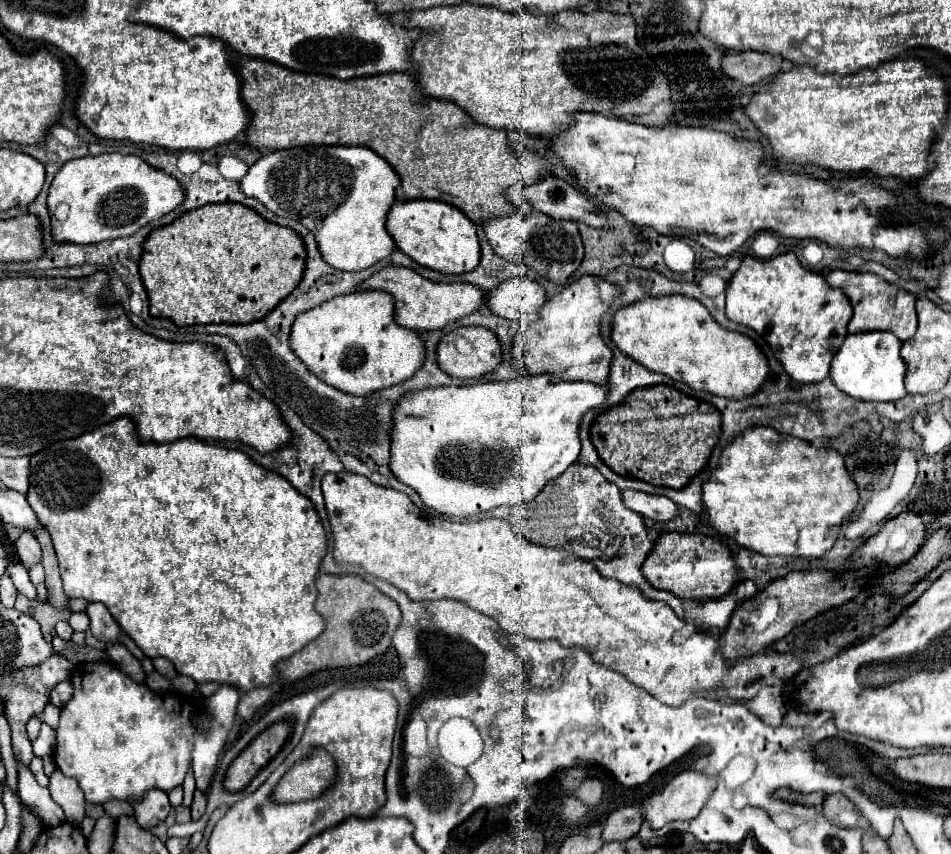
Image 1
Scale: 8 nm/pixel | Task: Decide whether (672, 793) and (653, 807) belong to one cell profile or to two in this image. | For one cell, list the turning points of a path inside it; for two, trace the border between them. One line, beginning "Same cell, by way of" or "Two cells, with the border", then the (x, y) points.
Same cell, by way of (663, 799)

